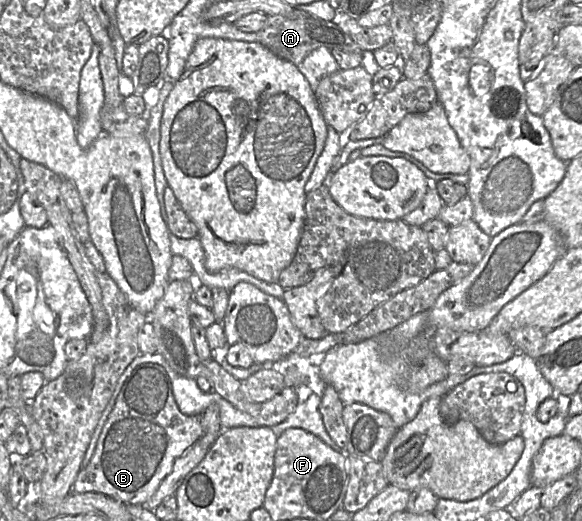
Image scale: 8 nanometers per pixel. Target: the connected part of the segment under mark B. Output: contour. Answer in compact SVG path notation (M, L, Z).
M143 364L136 367L128 366L119 378L115 390L117 391L117 398L114 407L102 427L92 457L87 466L82 467L79 471L72 486L71 493L101 493L124 504L142 505L156 492L160 483L172 471L176 459L181 457L201 437L203 432L201 426L202 415L188 416L179 410L173 396L170 377L167 371L157 364Z

